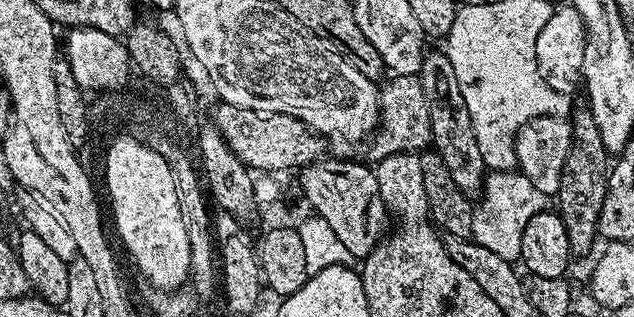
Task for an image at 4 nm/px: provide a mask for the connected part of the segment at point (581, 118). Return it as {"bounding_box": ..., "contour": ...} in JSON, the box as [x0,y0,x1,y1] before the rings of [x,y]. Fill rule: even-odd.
{"bounding_box":[558,107,610,258],"contour":[[[573,107],[570,119],[572,121],[572,149],[566,158],[566,166],[562,170],[558,211],[562,222],[566,222],[566,238],[570,238],[570,250],[573,257],[580,258],[595,246],[600,236],[600,215],[602,204],[606,202],[610,153],[604,147],[602,134],[598,134],[598,122],[594,122],[594,114],[588,107]]]}

